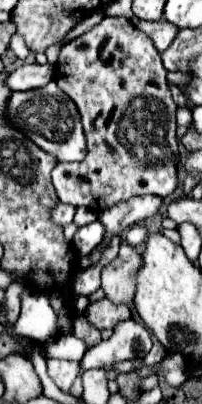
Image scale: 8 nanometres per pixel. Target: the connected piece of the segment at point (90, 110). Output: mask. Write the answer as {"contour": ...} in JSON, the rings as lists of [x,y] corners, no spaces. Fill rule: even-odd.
{"contour":[[[103,16],[97,26],[61,48],[55,64],[55,82],[75,102],[87,138],[87,156],[81,162],[59,162],[51,172],[55,192],[63,204],[85,206],[99,212],[131,196],[155,194],[165,198],[175,190],[175,166],[179,156],[179,142],[175,138],[177,106],[171,98],[165,74],[167,70],[151,38],[123,16]]]}

